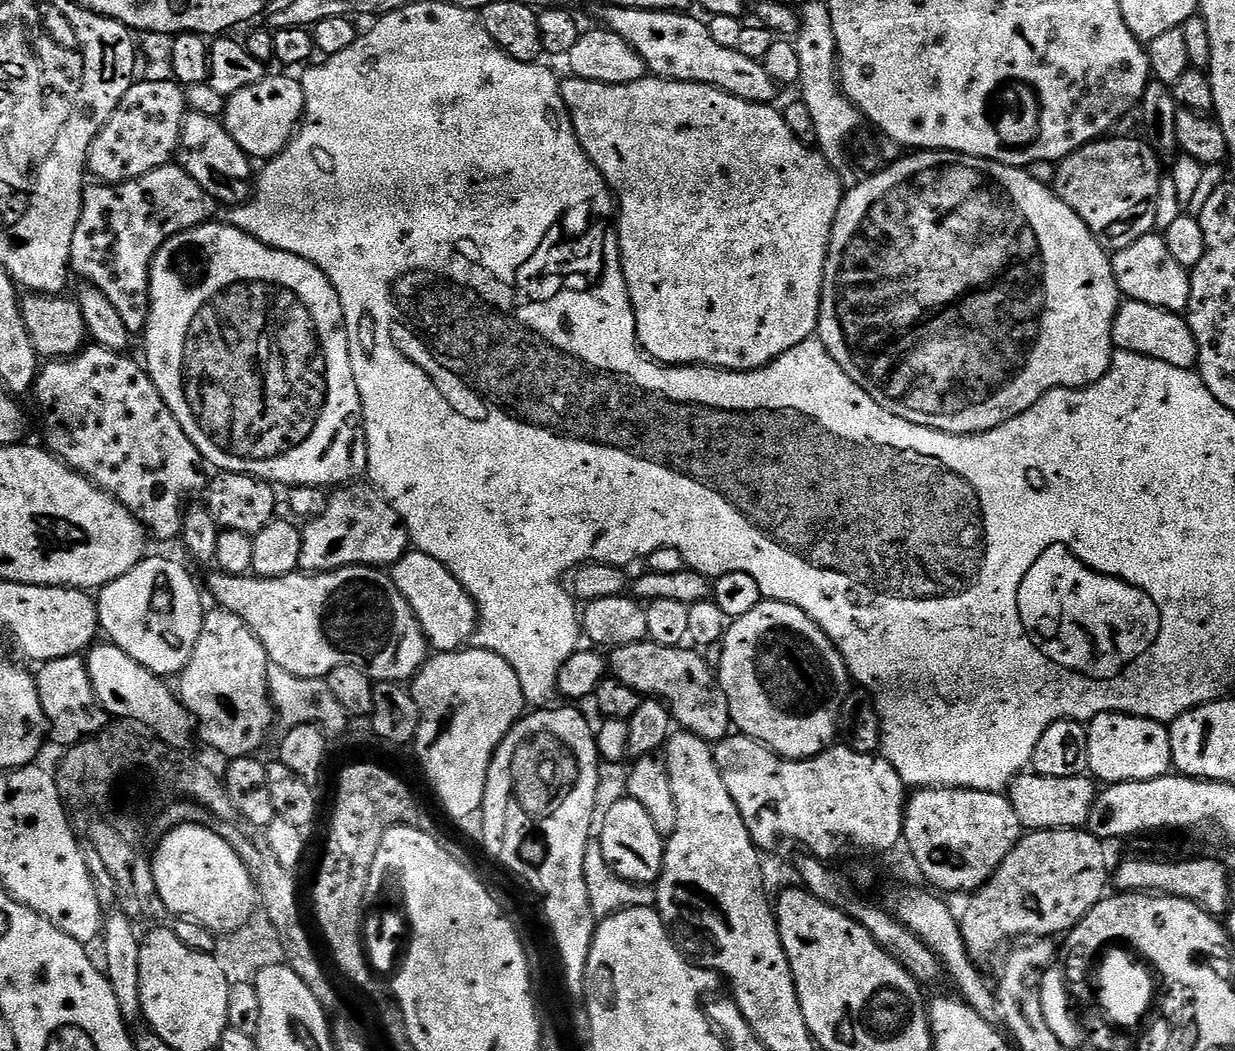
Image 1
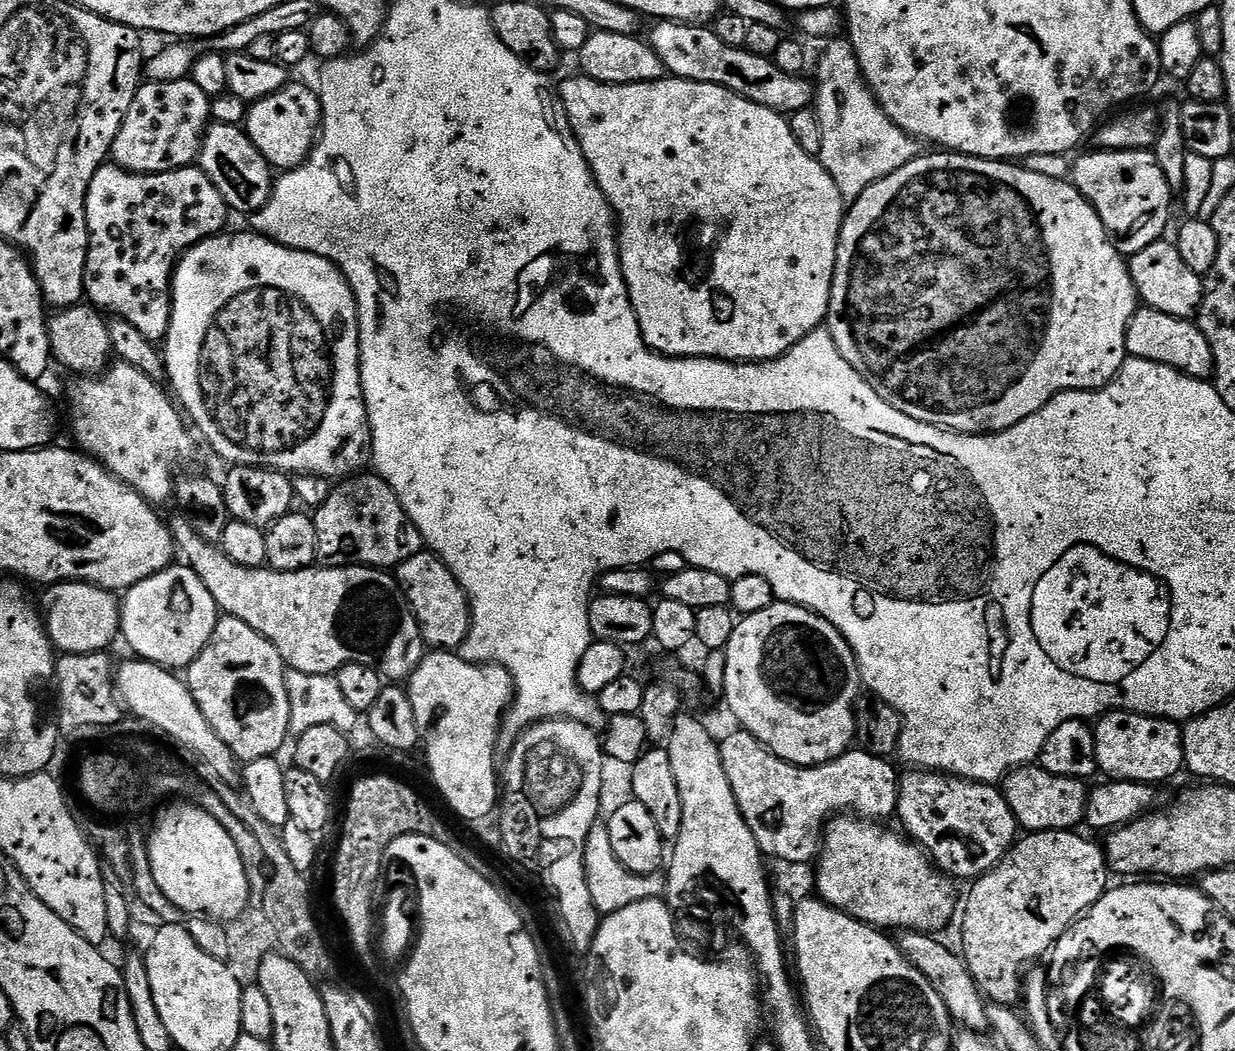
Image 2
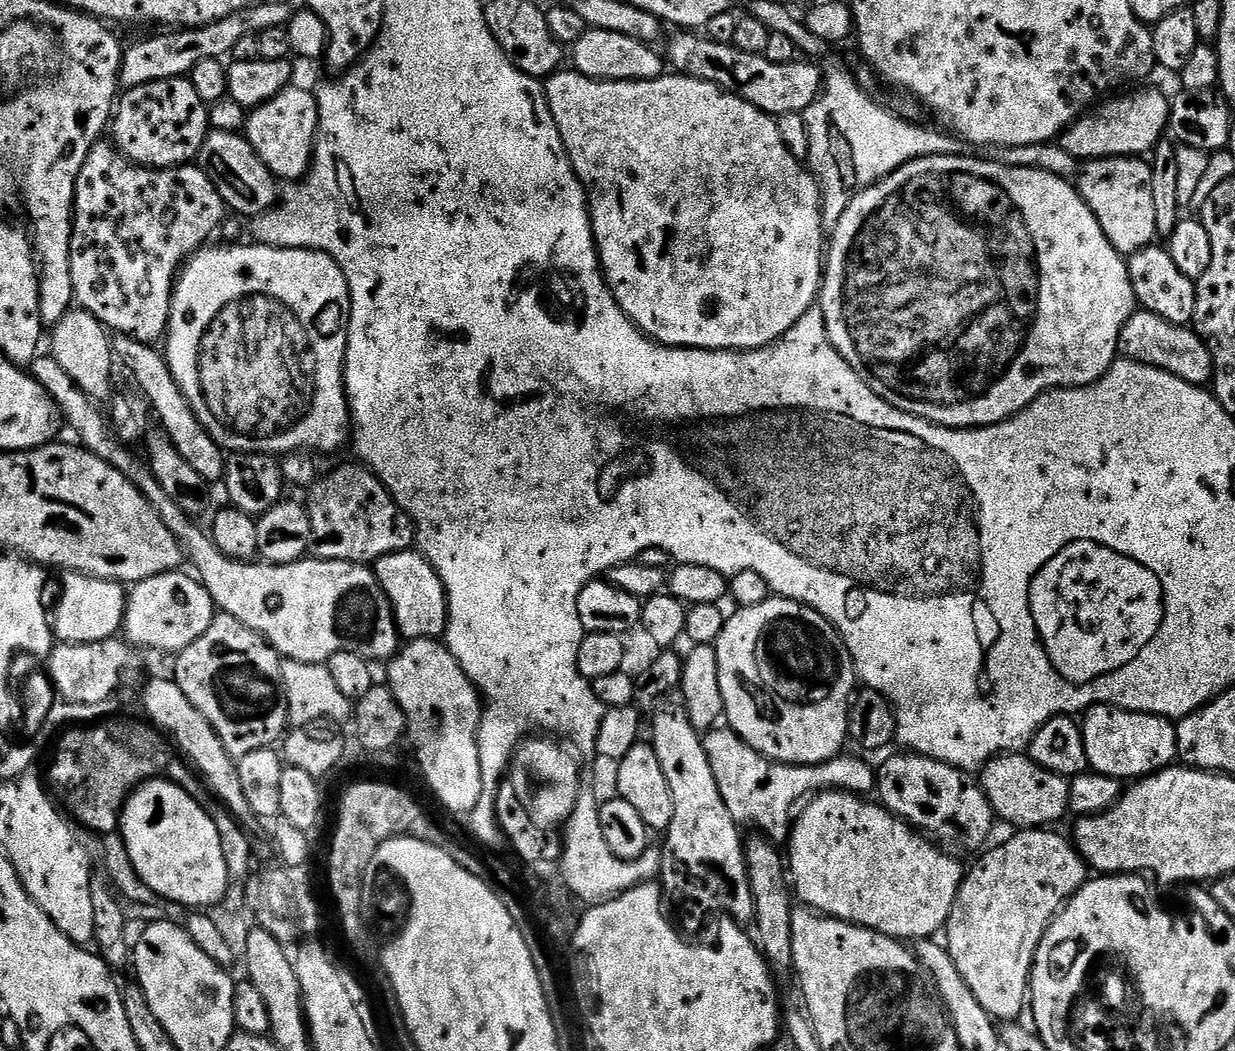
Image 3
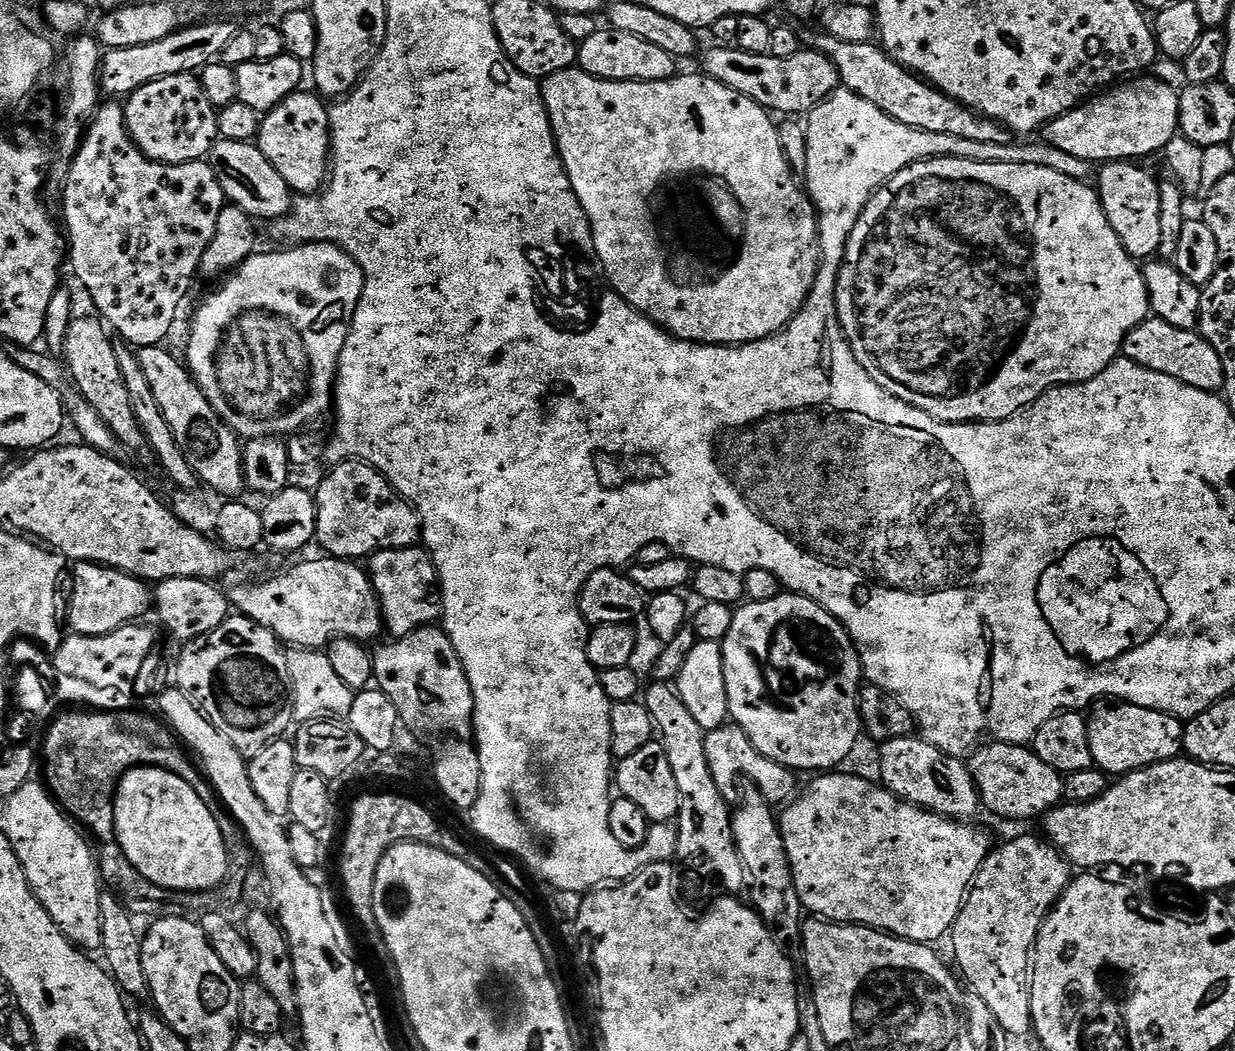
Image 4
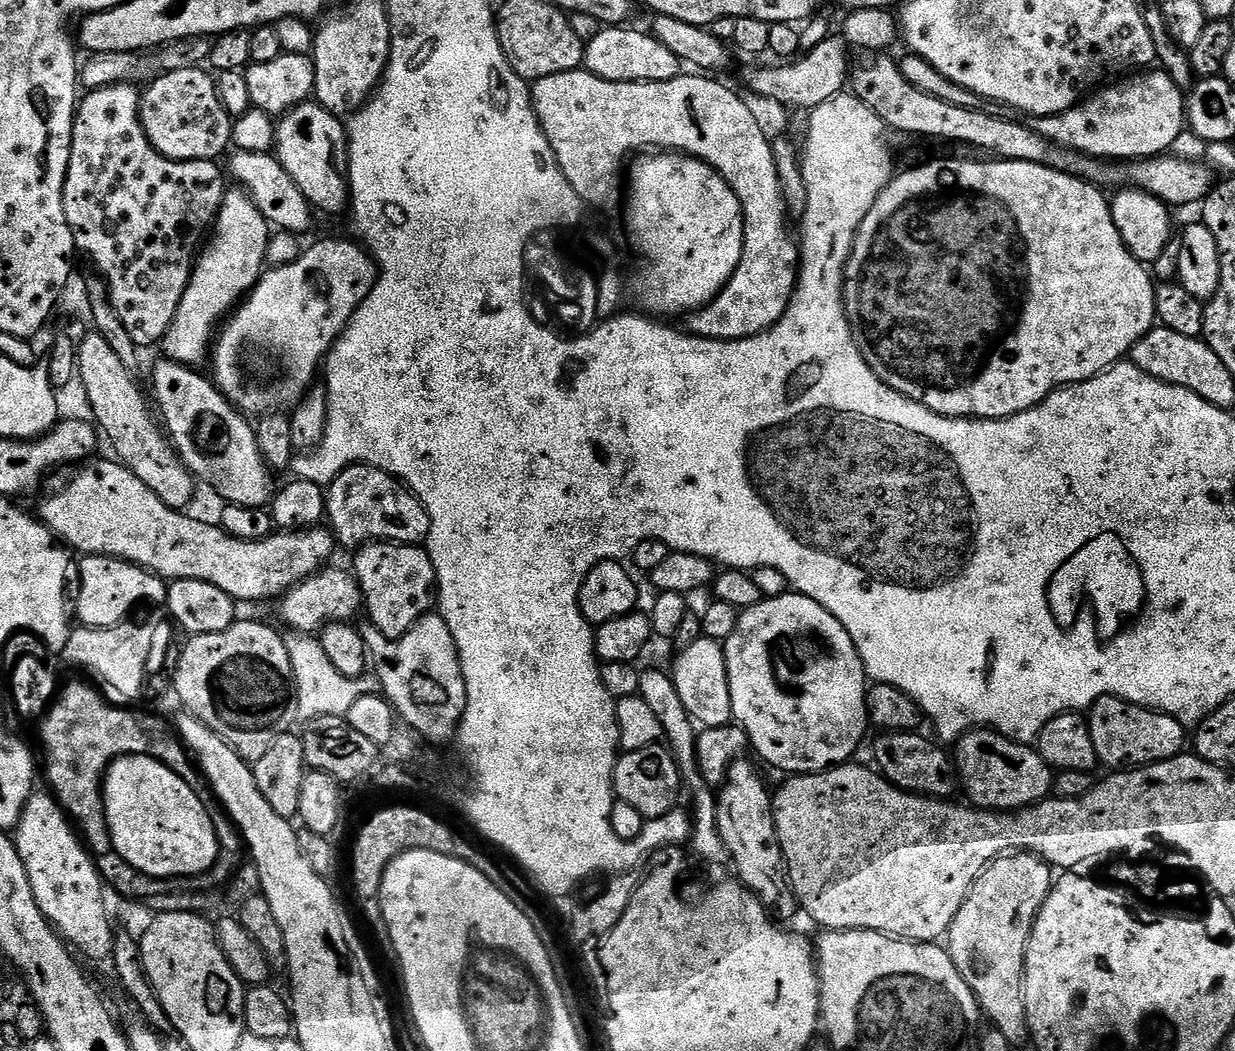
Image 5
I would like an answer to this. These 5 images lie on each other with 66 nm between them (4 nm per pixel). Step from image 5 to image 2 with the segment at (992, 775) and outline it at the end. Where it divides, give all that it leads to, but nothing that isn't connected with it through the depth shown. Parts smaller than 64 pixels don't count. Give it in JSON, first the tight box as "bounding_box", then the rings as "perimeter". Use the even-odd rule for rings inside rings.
{"bounding_box":[1002,766,1089,832],"perimeter":[[[1039,766],[1012,769],[1002,780],[1002,791],[1010,810],[1016,816],[1017,825],[1028,832],[1066,832],[1075,829],[1076,823],[1079,825],[1084,819],[1084,806],[1089,793],[1085,781],[1055,776]]]}

